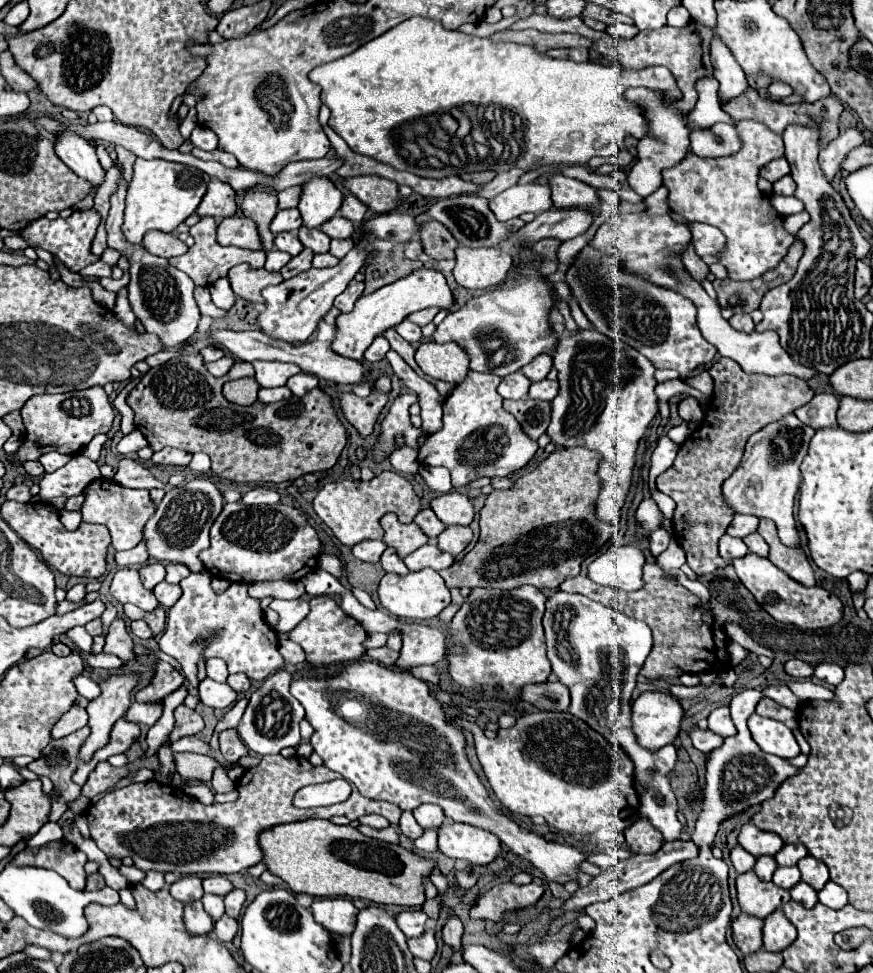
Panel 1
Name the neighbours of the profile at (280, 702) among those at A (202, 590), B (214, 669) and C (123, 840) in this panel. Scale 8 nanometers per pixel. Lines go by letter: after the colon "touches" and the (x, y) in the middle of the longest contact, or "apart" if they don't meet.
A: touches (272, 674)
B: apart
C: touches (270, 754)

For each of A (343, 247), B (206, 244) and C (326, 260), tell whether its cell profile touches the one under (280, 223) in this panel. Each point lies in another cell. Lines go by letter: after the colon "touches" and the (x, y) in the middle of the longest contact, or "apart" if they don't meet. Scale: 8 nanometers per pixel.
A: apart
B: apart
C: apart

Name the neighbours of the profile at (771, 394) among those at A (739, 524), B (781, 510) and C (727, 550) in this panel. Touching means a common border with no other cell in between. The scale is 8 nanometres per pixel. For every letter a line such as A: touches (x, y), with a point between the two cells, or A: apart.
A: touches (730, 522)
B: touches (740, 460)
C: touches (718, 550)

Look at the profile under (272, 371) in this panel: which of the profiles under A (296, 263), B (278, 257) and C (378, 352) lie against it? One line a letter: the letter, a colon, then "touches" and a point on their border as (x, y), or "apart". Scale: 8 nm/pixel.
A: apart
B: apart
C: apart

